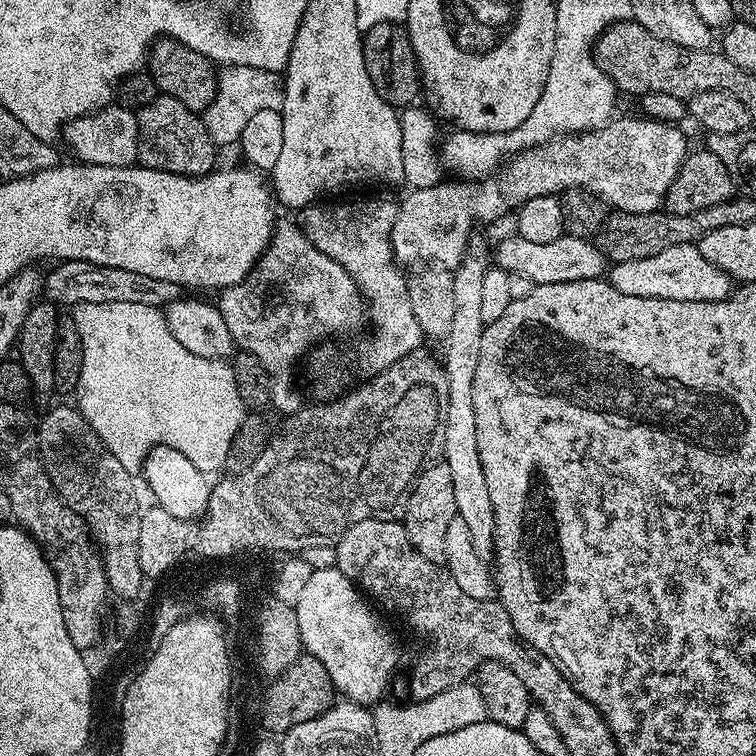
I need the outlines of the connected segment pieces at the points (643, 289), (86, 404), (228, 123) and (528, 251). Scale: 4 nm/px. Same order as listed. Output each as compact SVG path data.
M696 244L670 246L670 250L662 250L662 254L654 254L650 258L638 258L630 262L612 264L606 279L614 286L614 290L622 290L622 294L634 294L638 298L670 298L678 302L714 302L725 300L734 291L734 281L731 276L718 270L706 258L702 258Z
M90 302L75 305L74 312L76 312L74 319L78 326L78 334L82 334L82 378L78 382L74 396L75 399L80 399L78 401L80 413L84 415L86 422L90 422L94 434L98 434L106 450L110 450L110 454L114 454L114 458L118 458L118 462L122 462L122 466L126 466L126 470L133 474L143 469L149 450L160 444L186 454L186 458L190 458L190 462L194 462L194 466L198 466L198 470L202 473L212 474L215 468L223 469L226 454L230 450L230 442L234 442L234 434L246 415L244 403L238 394L238 382L234 382L231 363L228 360L198 358L198 354L190 354L190 350L186 350L186 346L182 346L182 342L178 342L178 338L170 334L170 326L163 311L158 308L142 306L138 302Z
M227 65L217 73L215 100L202 114L202 119L211 140L218 148L224 148L239 141L243 127L250 122L252 115L261 110L281 111L283 106L284 83L279 73L252 66Z
M509 234L494 248L494 264L517 276L530 278L533 285L599 280L606 272L604 254L591 239L583 240L567 234L559 236L554 242L526 242L526 238Z

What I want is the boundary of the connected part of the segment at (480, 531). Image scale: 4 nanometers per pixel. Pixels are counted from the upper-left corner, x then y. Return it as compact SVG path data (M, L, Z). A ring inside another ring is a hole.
M479 238L469 243L460 265L454 270L454 322L446 337L444 348L444 373L448 376L448 405L446 406L446 442L442 463L450 466L454 481L456 515L466 522L474 550L485 558L494 552L494 502L490 502L490 490L486 486L486 470L482 470L482 458L478 454L478 429L474 422L474 370L478 370L478 354L482 350L482 310L478 310L482 299L482 278L490 266L490 248Z

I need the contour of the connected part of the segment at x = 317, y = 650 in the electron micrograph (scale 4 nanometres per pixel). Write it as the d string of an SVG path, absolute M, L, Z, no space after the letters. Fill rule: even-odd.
M335 566L313 568L306 586L302 589L302 598L298 598L294 607L298 614L298 630L304 643L303 651L318 658L318 662L326 666L326 674L330 674L337 693L353 704L375 706L381 703L385 699L384 691L388 688L388 679L400 660L400 652L396 649L396 640L392 637L391 630L384 625L385 617L365 599L352 580L346 578L346 574L342 574Z

